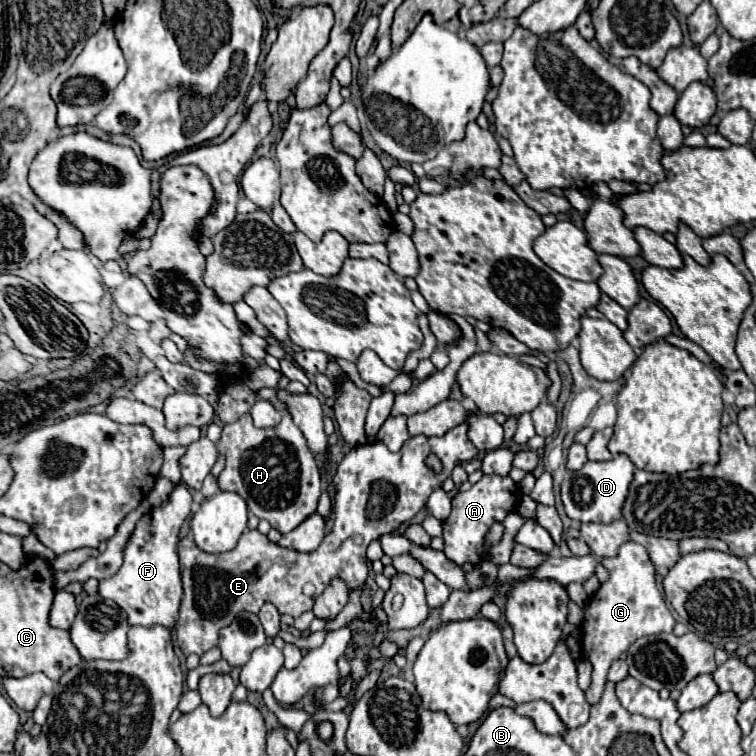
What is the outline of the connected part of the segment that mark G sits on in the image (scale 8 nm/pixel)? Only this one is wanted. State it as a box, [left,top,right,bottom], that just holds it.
[581,541,675,705]

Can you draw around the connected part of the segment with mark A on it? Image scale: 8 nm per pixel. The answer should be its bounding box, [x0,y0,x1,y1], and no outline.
[443,475,517,563]

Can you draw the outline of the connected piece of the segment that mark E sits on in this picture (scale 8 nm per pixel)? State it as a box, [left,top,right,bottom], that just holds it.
[175,423,479,655]

